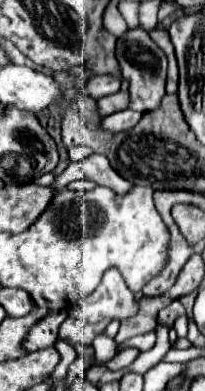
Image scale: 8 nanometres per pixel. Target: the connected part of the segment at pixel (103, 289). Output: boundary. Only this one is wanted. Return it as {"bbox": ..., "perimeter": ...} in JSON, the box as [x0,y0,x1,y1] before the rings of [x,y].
{"bbox":[70,270,138,324],"perimeter":[[[108,270],[94,294],[78,300],[70,308],[72,316],[78,320],[88,320],[90,324],[102,322],[106,318],[128,320],[138,312],[138,300],[132,290],[122,282],[118,270]]]}

